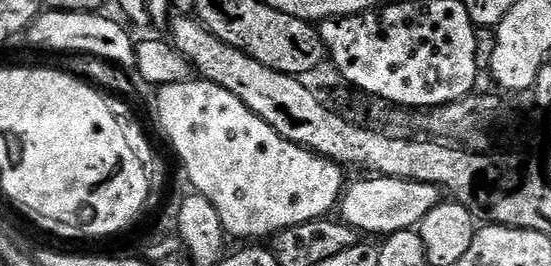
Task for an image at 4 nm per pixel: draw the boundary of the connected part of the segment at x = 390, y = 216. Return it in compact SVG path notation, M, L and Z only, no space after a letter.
M387 177L363 178L344 191L339 203L339 216L344 223L353 226L360 233L388 236L418 227L429 210L442 201L442 191L428 183L409 182L407 179Z

